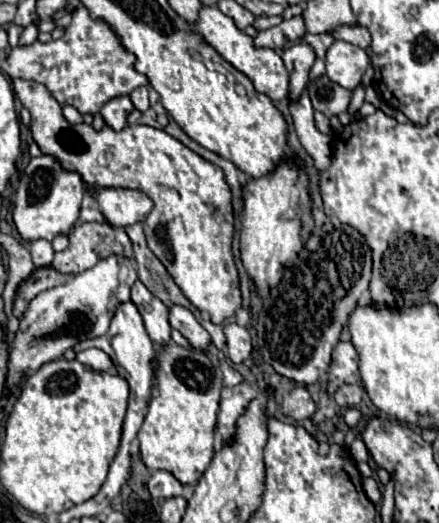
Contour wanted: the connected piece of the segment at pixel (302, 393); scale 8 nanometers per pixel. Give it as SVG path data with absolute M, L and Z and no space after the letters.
M301 385L294 387L281 405L281 412L298 422L310 418L314 414L314 410L316 410L316 406L314 406L312 396L308 394L306 387Z

